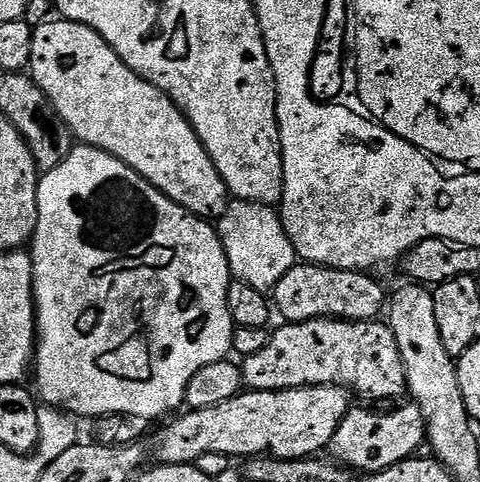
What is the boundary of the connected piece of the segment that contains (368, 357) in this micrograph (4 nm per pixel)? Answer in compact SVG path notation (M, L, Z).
M305 320L301 324L285 322L280 325L282 328L278 332L274 331L269 338L269 344L263 346L263 350L259 350L253 356L244 357L243 360L243 384L246 389L254 392L282 392L284 388L304 388L314 384L333 384L336 388L346 390L354 390L361 396L369 395L373 400L387 400L389 398L397 398L402 396L408 389L406 384L406 370L403 366L402 355L399 354L397 343L395 342L395 334L389 329L388 323L378 322L377 320Z

